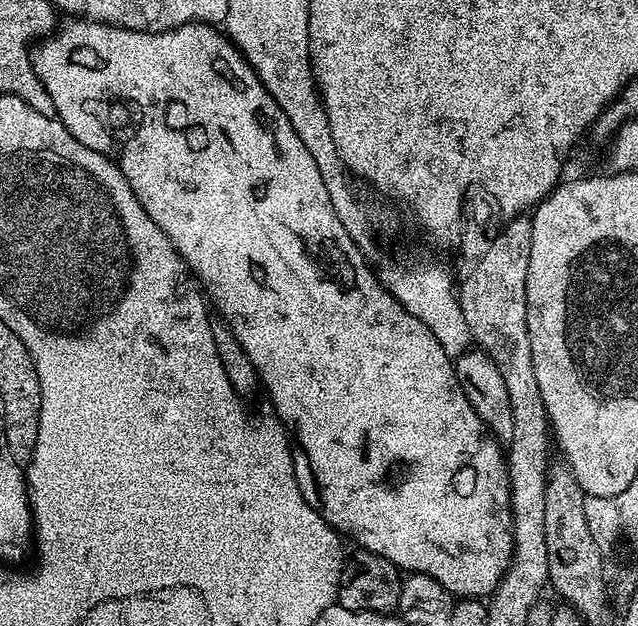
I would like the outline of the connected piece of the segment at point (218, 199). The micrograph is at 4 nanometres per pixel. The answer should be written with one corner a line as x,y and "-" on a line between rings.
70,19
67,22
67,25
59,24
53,34
45,38
32,53
34,70
40,79
40,83
44,83
48,95
52,95
54,112
58,120
62,122
64,128
72,136
80,139
80,143
84,143
84,147
92,147
92,151
100,151
106,154
111,161
118,164
124,179
128,179
136,199
140,199
144,211
148,211
152,223
156,223
156,227
160,227
160,231
164,231
164,235
168,235
172,247
176,247
176,251
181,255
187,270
196,278
199,286
204,290
209,304
213,306
216,313
216,308
218,308
217,316
230,324
236,339
240,339
240,347
244,347
244,351
248,351
248,359
252,359
252,363
256,367
261,388
264,393
266,389
271,403
274,404
275,410
273,409
273,412
292,434
297,448
298,445
302,448
302,453
306,456
307,463
310,464
310,473
314,476
315,483
318,484
318,501
316,500
316,505
323,519
333,529
337,529
339,534
347,535
346,533
350,533
351,539
358,544
355,546
361,547
365,552
384,555
384,559
388,559
397,569
405,571
407,574
423,573
432,579
436,579
436,583
443,585
448,592
454,594
455,598
489,598
493,594
495,587
500,583
502,576
506,573
507,567
510,566
510,560
514,554
514,536
510,530
512,527
510,471
506,468
503,446
482,424
480,415
476,415
476,411
472,411
472,403
468,403
468,395
464,395
460,383
454,378
454,361
446,354
444,347
440,347
440,339
436,339
436,335
432,335
432,331
428,331
428,327
424,327
424,323
420,323
420,319
416,319
416,315
408,312
388,292
385,285
379,281
377,272
372,268
372,265
370,269
369,263
366,262
369,261
367,254
363,253
360,246
354,242
352,235
348,235
348,231
344,231
344,223
340,223
340,218
336,215
336,207
332,207
328,187
324,187
324,179
320,179
320,167
316,167
316,159
312,159
312,151
308,151
308,147
304,147
304,142
300,140
300,135
296,135
296,131
292,131
292,123
288,123
288,115
278,106
276,99
272,99
272,95
266,90
261,79
258,78
257,71
250,66
250,62
238,50
237,45
226,36
225,32
210,23
189,21
186,25
169,29
163,33
141,33
135,29
121,29
115,25
105,25
99,21

